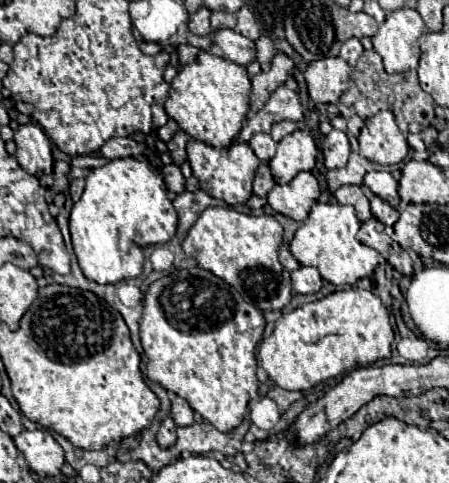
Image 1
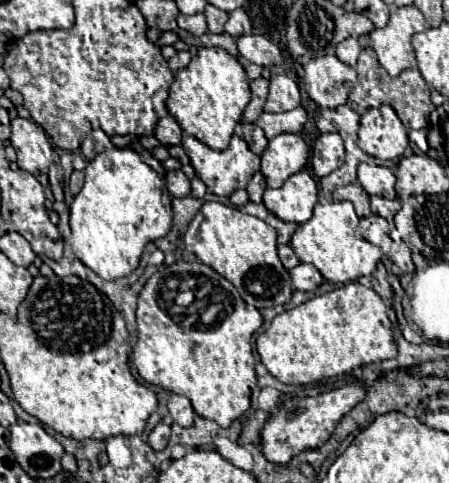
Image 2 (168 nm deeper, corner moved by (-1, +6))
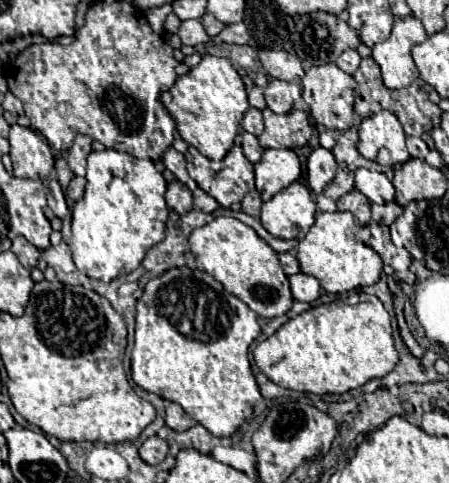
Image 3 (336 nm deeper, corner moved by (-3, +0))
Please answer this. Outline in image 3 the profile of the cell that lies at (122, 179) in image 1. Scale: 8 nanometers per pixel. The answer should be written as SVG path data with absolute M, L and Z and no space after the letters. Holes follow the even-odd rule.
M116 150L92 152L88 156L86 180L88 180L86 192L72 210L70 250L74 256L74 264L82 274L102 280L102 282L112 282L114 278L136 270L146 250L158 244L160 240L164 240L164 230L166 230L166 220L168 220L168 206L164 200L166 180L154 168L152 160L138 160L134 156L128 156Z

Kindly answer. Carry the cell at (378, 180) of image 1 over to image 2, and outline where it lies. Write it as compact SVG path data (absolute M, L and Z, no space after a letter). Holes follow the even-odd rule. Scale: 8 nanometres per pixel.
M360 164L358 166L358 182L370 196L384 196L384 198L396 198L394 192L394 174L386 166L376 164Z

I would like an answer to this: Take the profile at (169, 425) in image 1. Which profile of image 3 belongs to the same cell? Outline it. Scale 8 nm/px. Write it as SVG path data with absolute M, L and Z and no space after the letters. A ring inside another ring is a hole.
M150 436L142 446L140 446L140 458L148 464L160 464L166 454L168 454L168 444L160 436Z

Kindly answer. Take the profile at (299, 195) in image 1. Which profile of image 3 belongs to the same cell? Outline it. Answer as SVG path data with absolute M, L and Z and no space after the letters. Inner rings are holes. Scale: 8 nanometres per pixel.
M294 182L262 204L260 220L264 228L278 238L302 240L314 224L314 216L316 202L312 192L302 182Z

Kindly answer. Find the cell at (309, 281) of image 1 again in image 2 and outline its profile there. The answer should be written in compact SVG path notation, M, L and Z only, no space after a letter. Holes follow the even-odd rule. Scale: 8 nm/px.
M298 264L290 270L292 284L296 290L316 290L322 284L322 274L312 264Z

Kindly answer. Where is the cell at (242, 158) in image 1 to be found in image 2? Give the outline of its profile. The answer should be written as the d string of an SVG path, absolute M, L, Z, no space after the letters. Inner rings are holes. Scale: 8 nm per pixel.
M194 136L182 138L182 146L190 158L192 168L196 170L196 176L208 186L208 192L216 194L216 196L230 196L234 190L246 188L252 174L256 174L260 170L260 156L250 152L250 148L246 146L246 142L240 136L232 136L228 148L222 152L208 148L200 140L196 140Z

